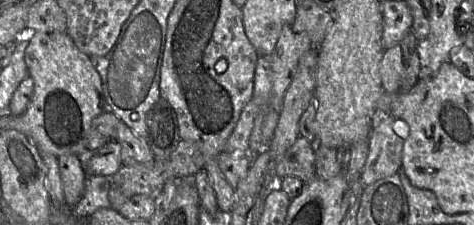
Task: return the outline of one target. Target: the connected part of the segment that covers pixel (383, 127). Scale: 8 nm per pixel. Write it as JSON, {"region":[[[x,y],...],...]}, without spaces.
{"region":[[[392,115],[386,116],[371,132],[369,152],[360,178],[364,186],[391,176],[401,168],[404,140],[393,129],[395,120],[400,119],[396,119]]]}

